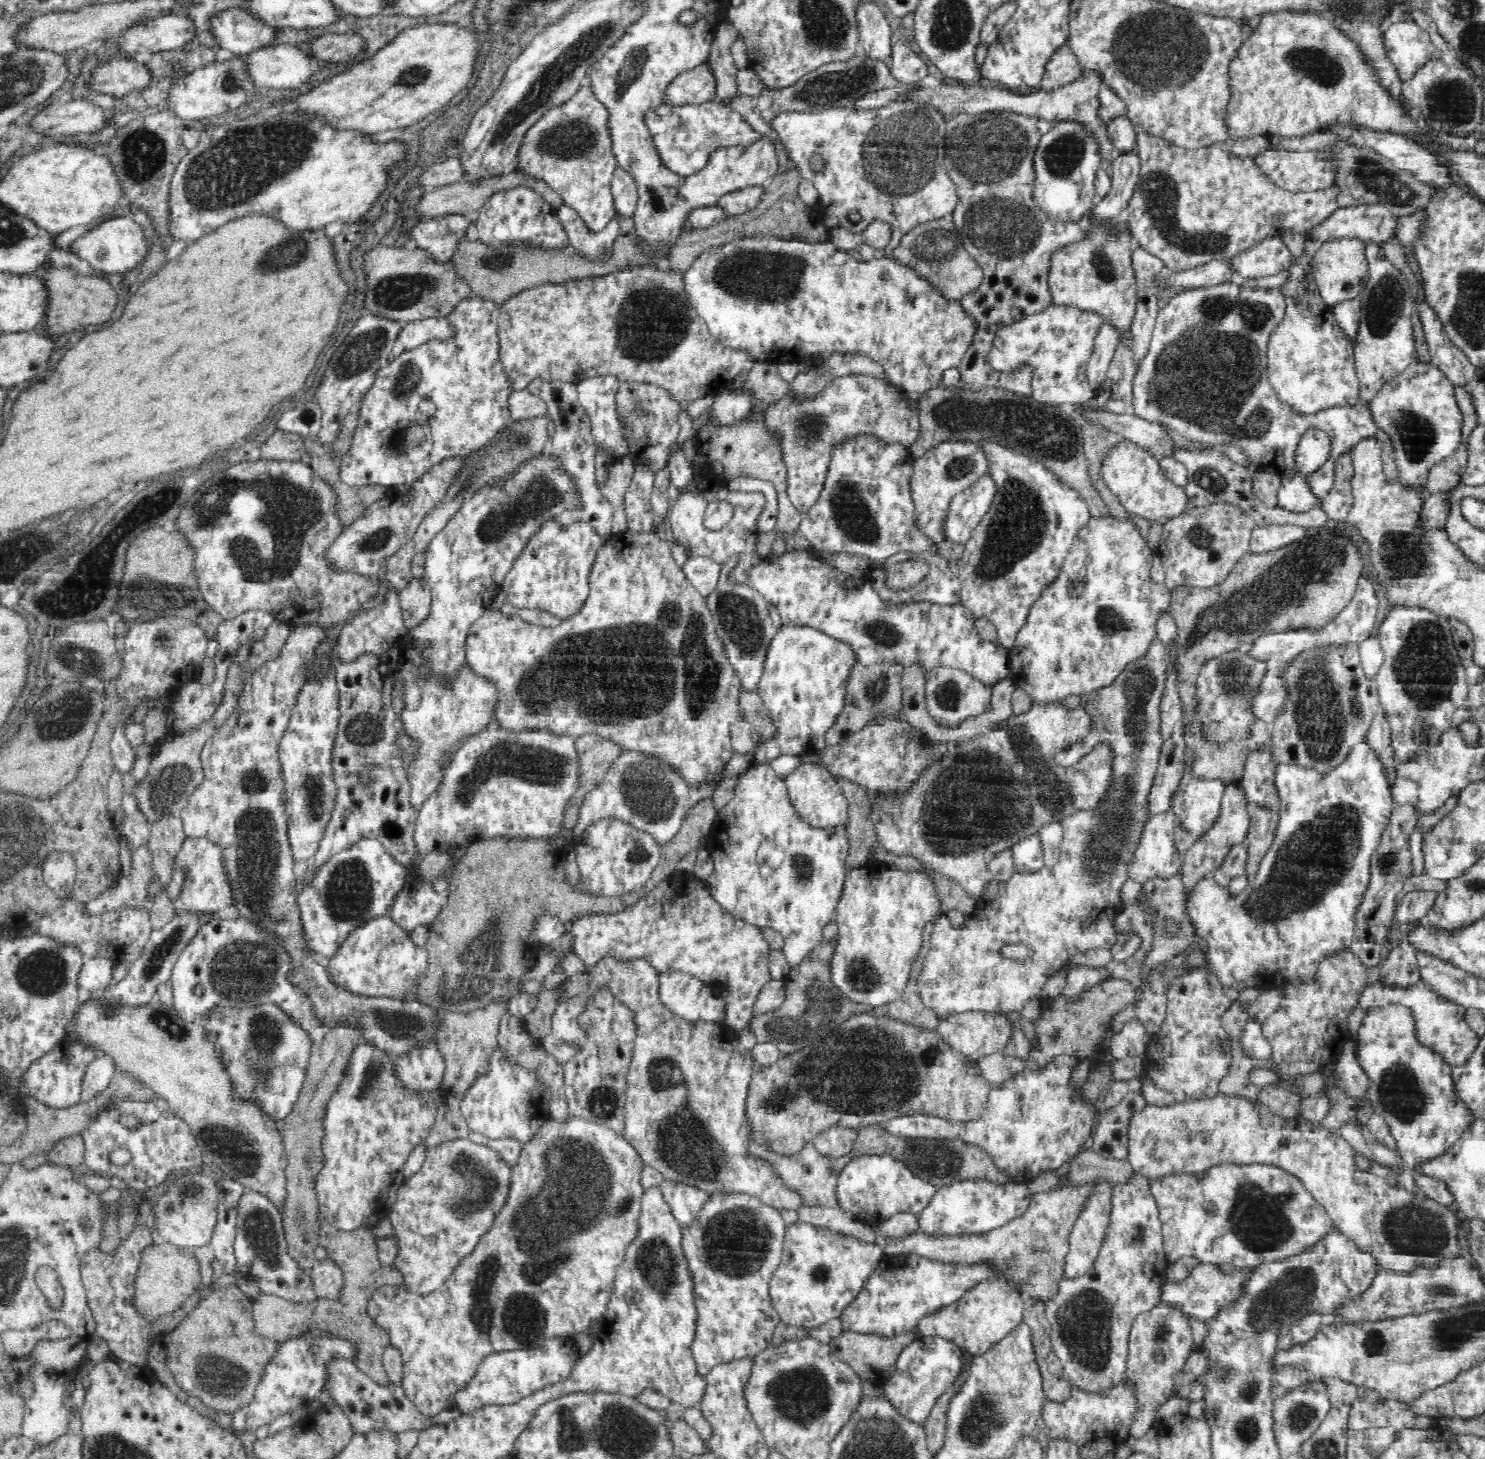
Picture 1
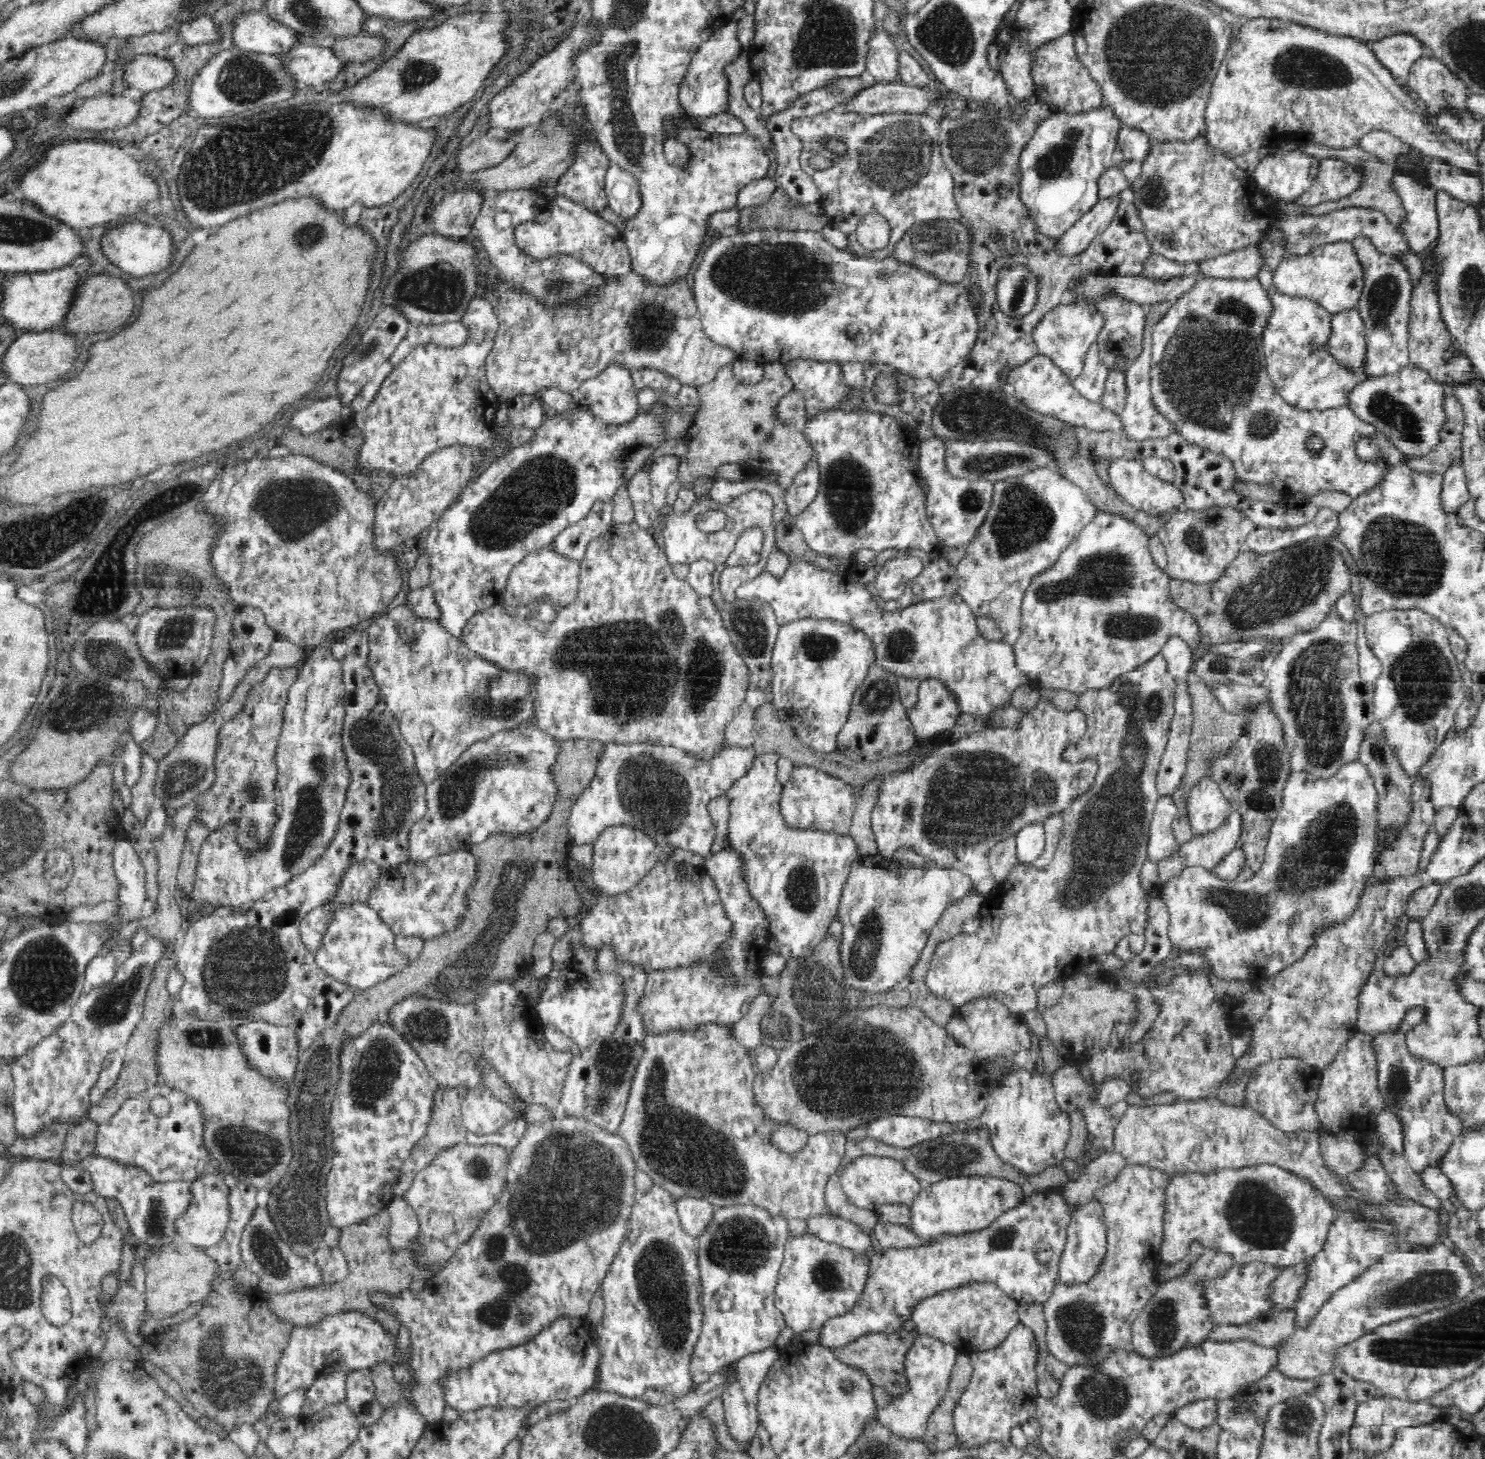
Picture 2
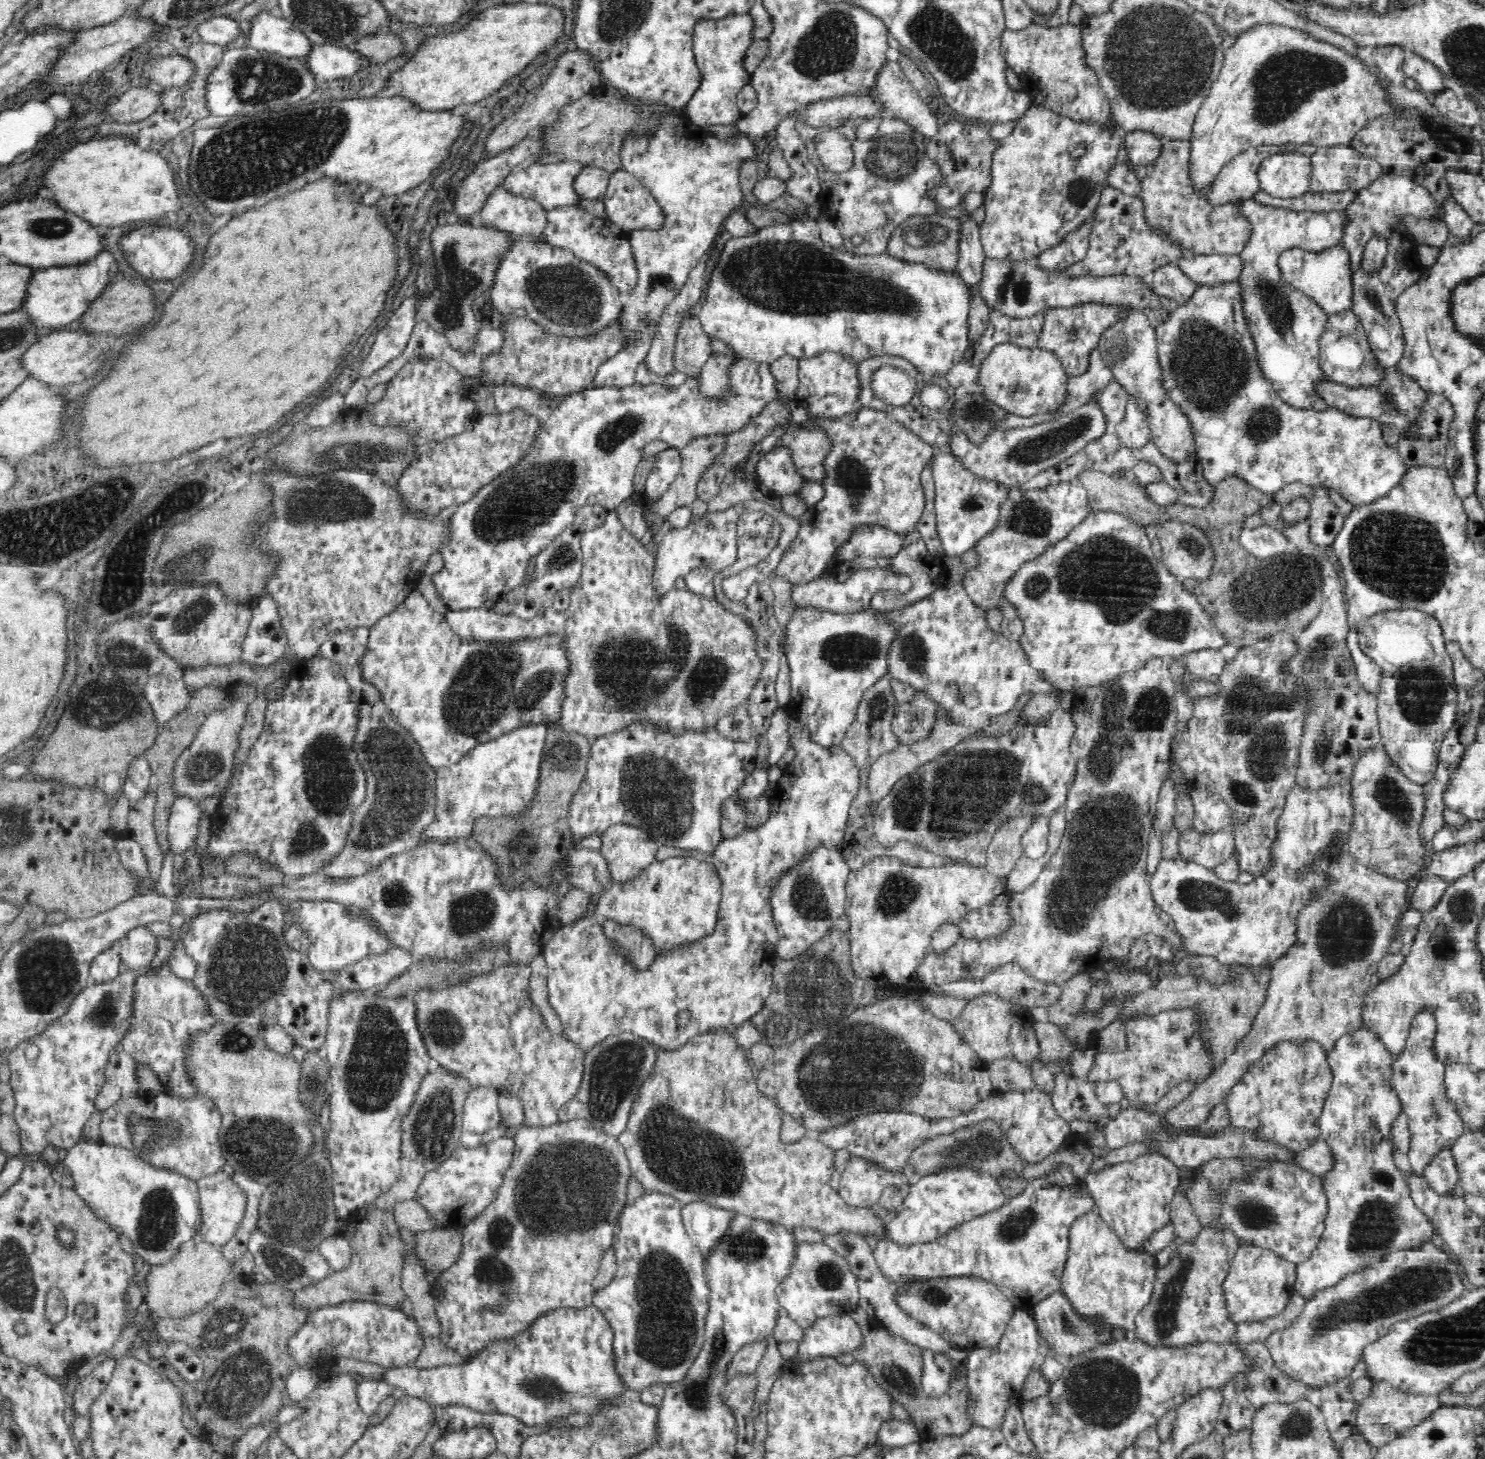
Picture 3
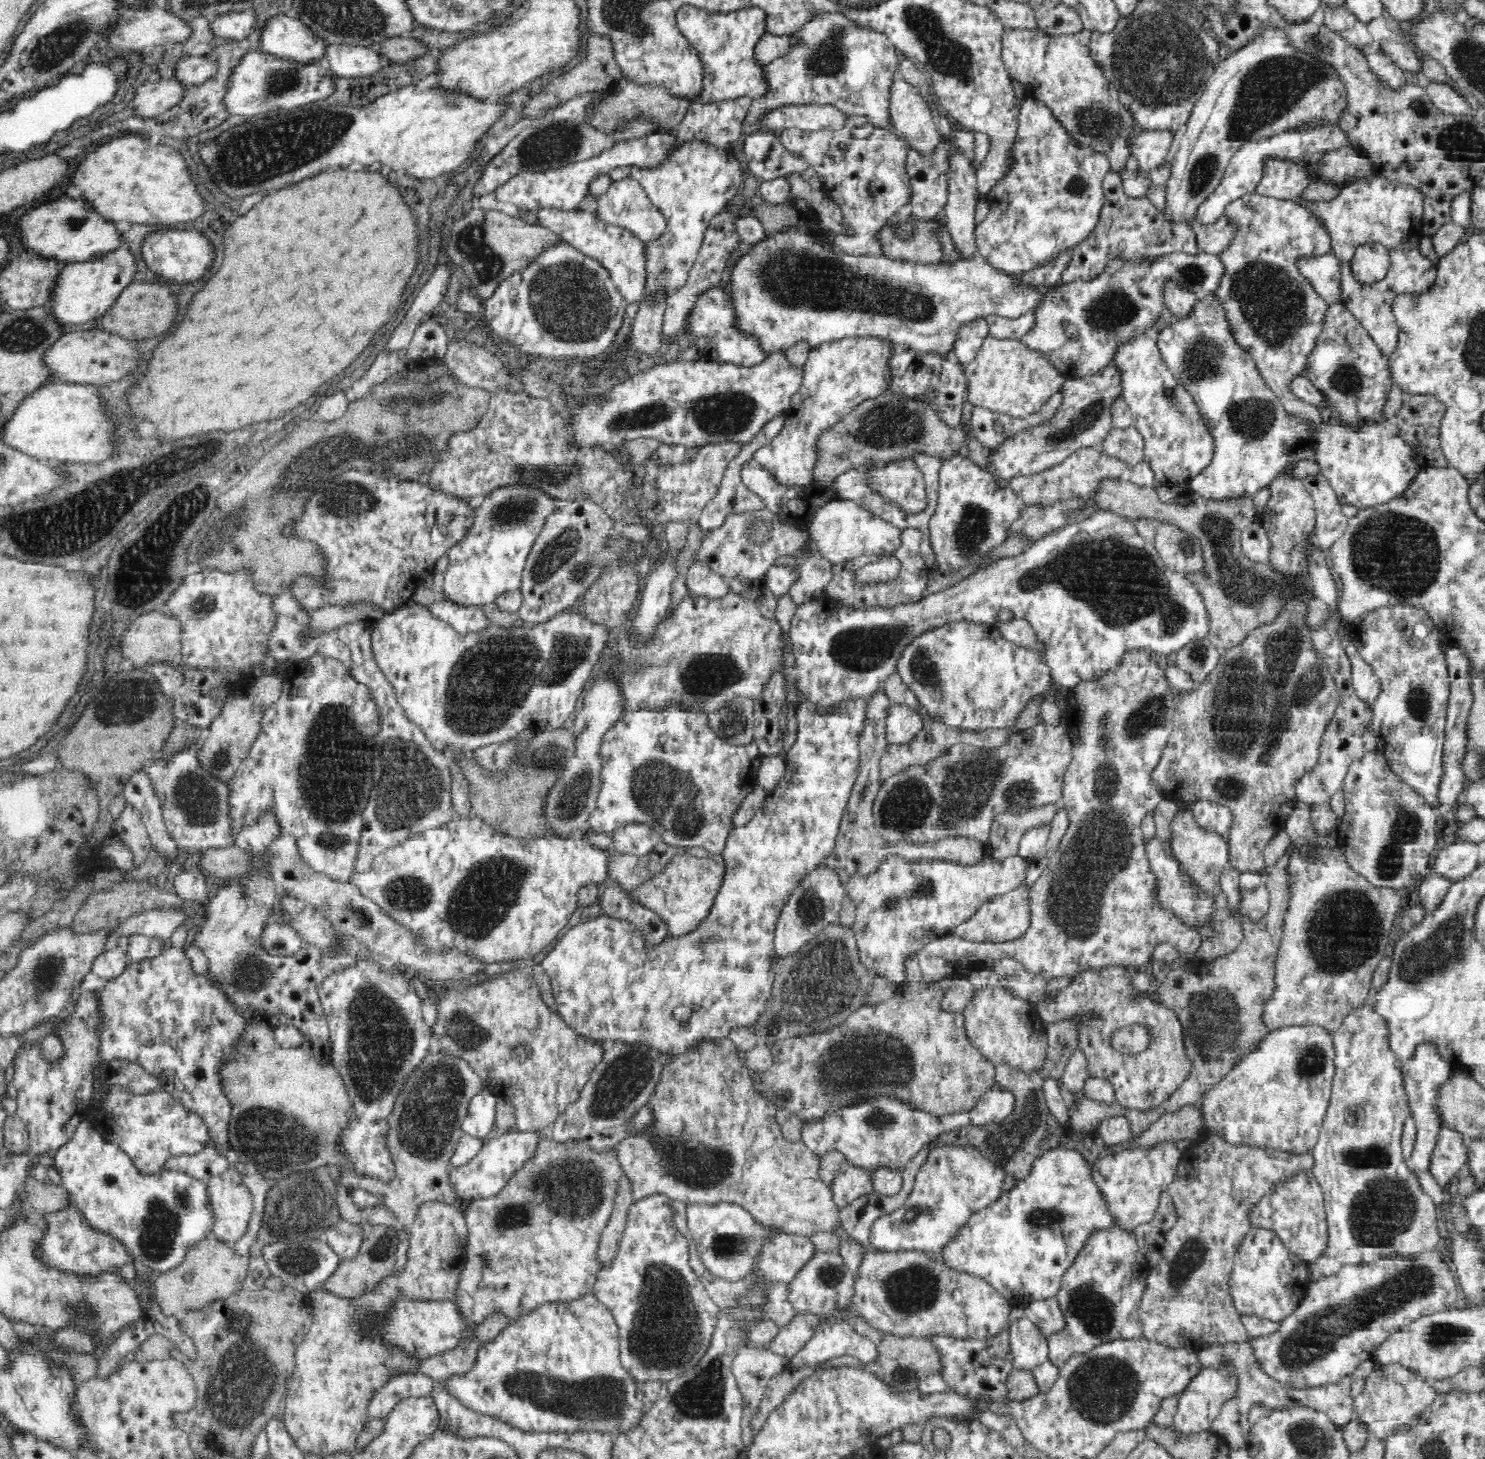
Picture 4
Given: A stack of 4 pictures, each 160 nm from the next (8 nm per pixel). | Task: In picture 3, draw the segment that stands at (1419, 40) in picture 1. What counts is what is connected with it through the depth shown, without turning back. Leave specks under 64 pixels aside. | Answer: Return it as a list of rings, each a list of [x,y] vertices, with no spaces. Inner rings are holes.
[[[1386,45],[1374,47],[1371,54],[1374,65],[1385,76],[1391,86],[1402,86],[1406,80],[1403,64],[1408,51],[1402,45]]]

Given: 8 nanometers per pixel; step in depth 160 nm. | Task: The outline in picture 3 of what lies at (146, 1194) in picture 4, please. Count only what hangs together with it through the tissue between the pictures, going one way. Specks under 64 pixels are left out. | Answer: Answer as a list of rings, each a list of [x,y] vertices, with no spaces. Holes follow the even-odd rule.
[[[80,1140],[62,1155],[71,1172],[74,1190],[116,1232],[127,1236],[145,1263],[160,1264],[174,1256],[179,1245],[195,1240],[200,1206],[197,1183],[165,1169],[156,1169],[136,1154],[103,1144]]]

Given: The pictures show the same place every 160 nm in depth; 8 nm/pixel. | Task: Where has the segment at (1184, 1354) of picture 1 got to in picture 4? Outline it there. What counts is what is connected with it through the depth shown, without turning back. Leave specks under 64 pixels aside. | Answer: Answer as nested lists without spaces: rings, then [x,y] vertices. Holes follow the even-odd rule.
[[[1205,1132],[1198,1142],[1184,1153],[1183,1160],[1183,1175],[1174,1179],[1169,1186],[1178,1220],[1176,1226],[1166,1234],[1164,1246],[1160,1250],[1161,1262],[1151,1270],[1140,1302],[1139,1323],[1143,1336],[1169,1347],[1192,1347],[1197,1350],[1208,1343],[1249,1340],[1229,1291],[1234,1256],[1251,1228],[1246,1212],[1254,1204],[1258,1204],[1262,1196],[1272,1192],[1273,1186],[1280,1181],[1296,1176],[1300,1171],[1314,1169],[1314,1154],[1306,1152],[1298,1155],[1246,1145],[1232,1145],[1224,1138]]]

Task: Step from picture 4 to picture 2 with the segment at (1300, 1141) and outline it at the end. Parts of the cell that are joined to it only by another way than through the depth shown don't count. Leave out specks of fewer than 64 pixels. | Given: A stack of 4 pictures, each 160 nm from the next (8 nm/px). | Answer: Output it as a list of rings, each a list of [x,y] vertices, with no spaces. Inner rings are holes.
[[[1268,1060],[1252,1070],[1244,1104],[1266,1115],[1267,1119],[1284,1132],[1318,1131],[1321,1127],[1313,1104],[1320,1077],[1320,1071],[1299,1060]]]

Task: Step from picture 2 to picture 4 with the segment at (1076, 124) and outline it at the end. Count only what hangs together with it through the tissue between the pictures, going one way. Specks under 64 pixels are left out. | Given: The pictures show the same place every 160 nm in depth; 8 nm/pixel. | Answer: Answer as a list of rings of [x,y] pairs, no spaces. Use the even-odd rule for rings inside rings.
[[[1024,98],[1017,127],[1009,154],[1010,170],[985,196],[990,212],[976,226],[975,234],[980,254],[988,263],[1009,273],[1022,274],[1068,248],[1075,248],[1093,232],[1106,200],[1103,181],[1111,172],[1111,166],[1108,153],[1078,143],[1054,113],[1036,99]]]

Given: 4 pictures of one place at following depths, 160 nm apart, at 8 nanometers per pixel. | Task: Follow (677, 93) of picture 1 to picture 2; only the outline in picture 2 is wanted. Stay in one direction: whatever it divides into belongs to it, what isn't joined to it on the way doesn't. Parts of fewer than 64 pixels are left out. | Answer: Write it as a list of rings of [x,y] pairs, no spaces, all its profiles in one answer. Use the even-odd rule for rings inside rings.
[[[732,20],[724,28],[716,30],[713,38],[698,48],[687,66],[678,90],[680,106],[686,113],[703,117],[727,111],[728,81],[724,74],[724,65],[734,60],[741,52],[742,45],[737,39],[737,23]]]

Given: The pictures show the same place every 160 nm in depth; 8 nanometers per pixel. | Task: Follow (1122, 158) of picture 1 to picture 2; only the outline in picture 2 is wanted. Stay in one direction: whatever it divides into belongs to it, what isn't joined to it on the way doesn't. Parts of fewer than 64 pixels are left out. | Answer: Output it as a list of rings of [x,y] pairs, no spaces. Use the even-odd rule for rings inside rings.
[[[1120,193],[1110,198],[1100,199],[1070,231],[1060,238],[1059,249],[1064,255],[1084,252],[1090,246],[1090,242],[1110,226],[1123,202],[1122,195]]]

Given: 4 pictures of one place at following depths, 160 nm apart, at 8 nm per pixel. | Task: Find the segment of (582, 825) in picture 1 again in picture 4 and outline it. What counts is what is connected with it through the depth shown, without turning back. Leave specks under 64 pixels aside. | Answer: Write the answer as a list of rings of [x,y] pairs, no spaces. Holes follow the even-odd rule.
[[[676,706],[669,707],[664,711],[658,711],[658,732],[660,732],[660,734],[654,734],[654,711],[638,710],[637,712],[622,715],[620,720],[604,733],[598,749],[602,765],[599,772],[599,792],[595,802],[595,809],[586,819],[587,828],[591,832],[612,835],[613,832],[622,825],[632,823],[646,824],[652,830],[655,830],[661,836],[661,840],[666,844],[674,845],[676,848],[682,850],[686,847],[700,847],[707,850],[710,855],[721,855],[728,835],[733,829],[732,815],[736,812],[740,801],[744,800],[744,797],[748,796],[748,794],[756,788],[757,772],[759,771],[759,766],[764,756],[761,754],[756,741],[752,740],[744,745],[727,742],[713,731],[709,724],[708,716],[690,713],[676,708]],[[664,732],[668,732],[668,734],[664,734]],[[658,736],[660,736],[662,740],[668,740],[670,744],[658,744]],[[666,736],[668,736],[668,738],[666,738]]]

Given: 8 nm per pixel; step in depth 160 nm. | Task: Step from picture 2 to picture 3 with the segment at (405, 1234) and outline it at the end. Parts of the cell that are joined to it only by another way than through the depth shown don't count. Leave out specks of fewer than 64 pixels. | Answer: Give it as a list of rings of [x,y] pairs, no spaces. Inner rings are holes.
[[[414,1199],[394,1204],[392,1213],[394,1215],[395,1226],[400,1231],[405,1229],[417,1233],[418,1231],[437,1229],[434,1221]]]

